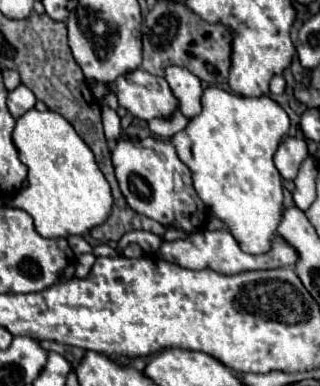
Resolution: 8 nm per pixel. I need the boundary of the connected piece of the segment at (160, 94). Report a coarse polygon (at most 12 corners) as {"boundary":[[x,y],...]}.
{"boundary":[[143,69],[119,77],[119,105],[143,121],[171,119],[179,101]]}

